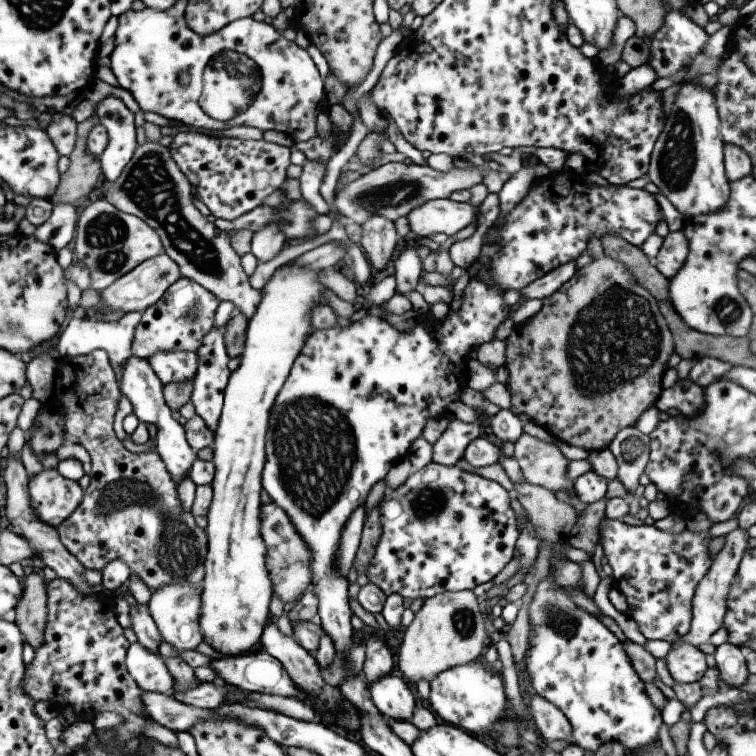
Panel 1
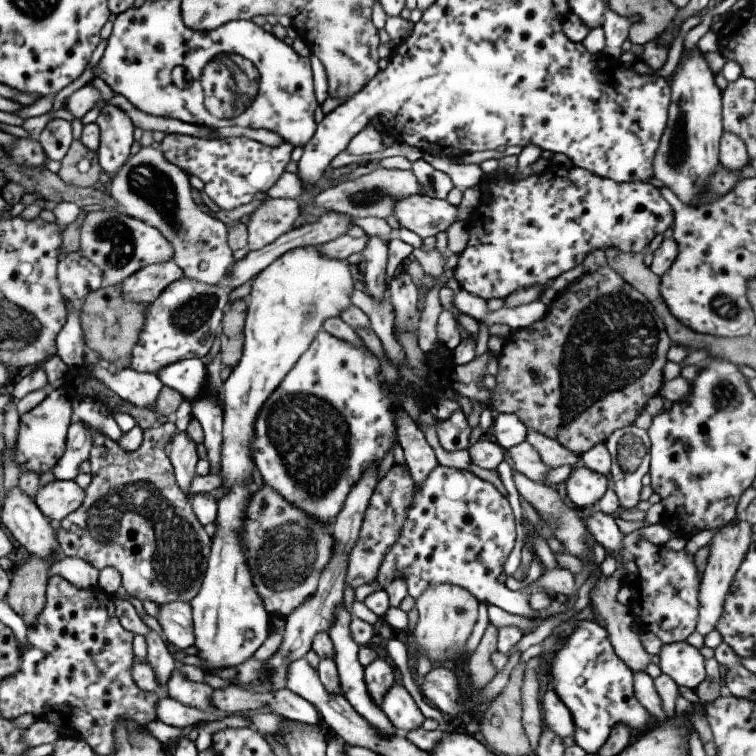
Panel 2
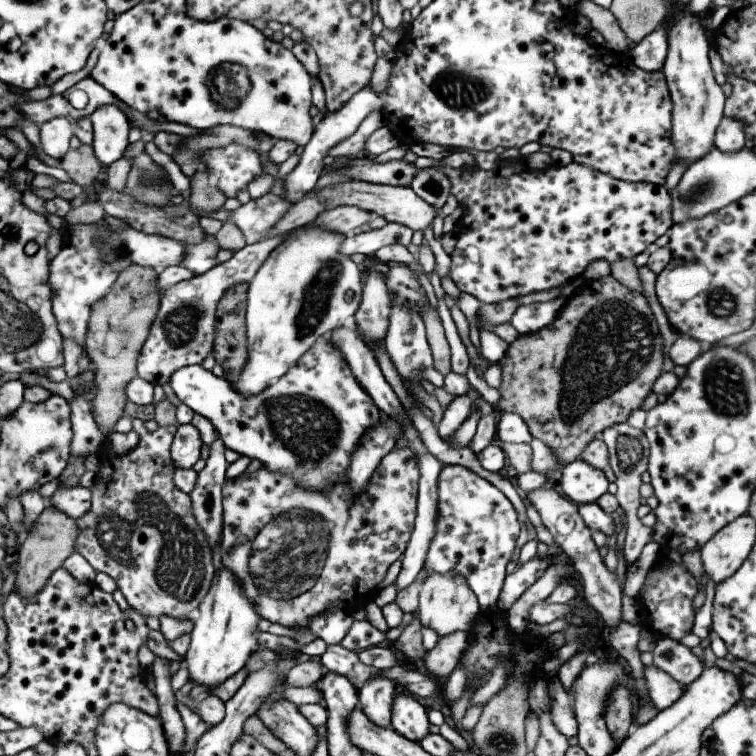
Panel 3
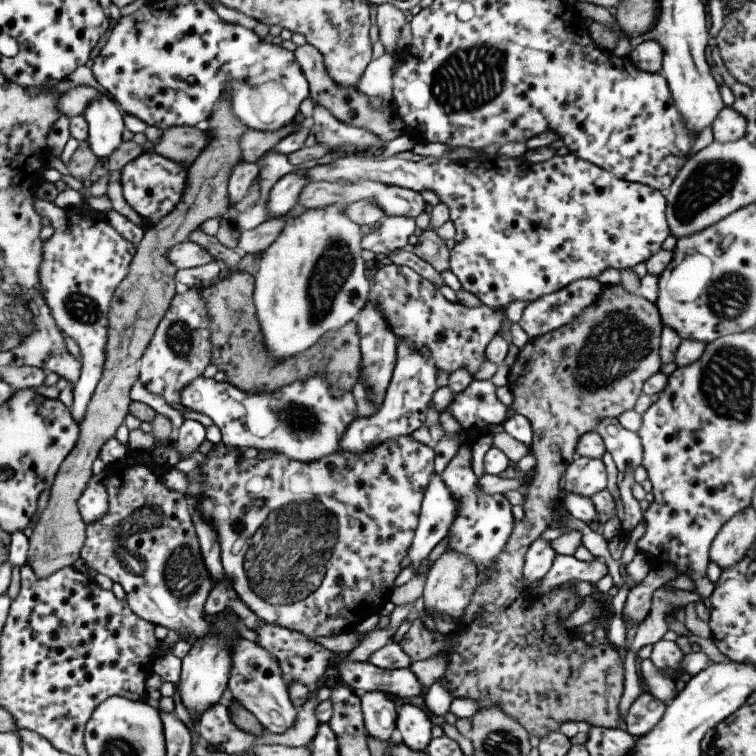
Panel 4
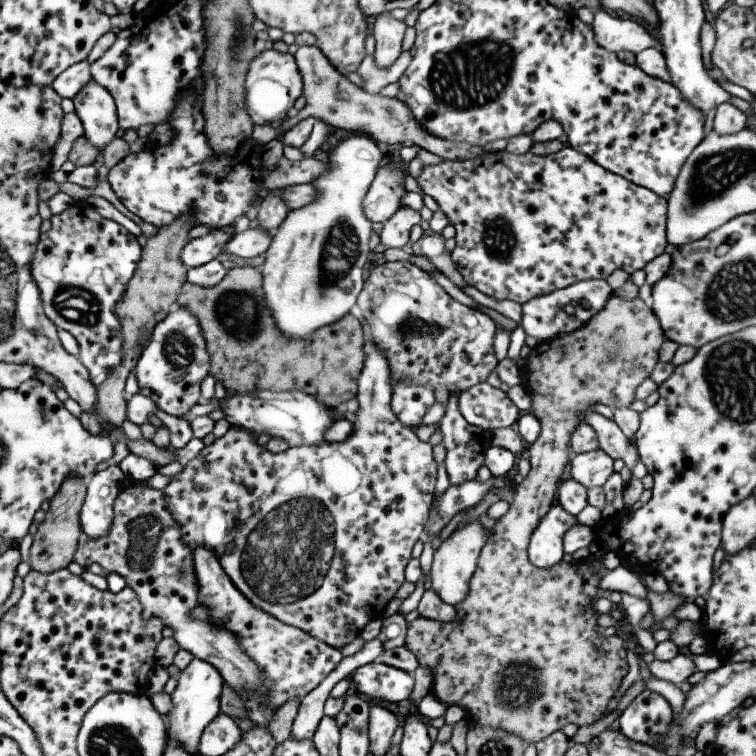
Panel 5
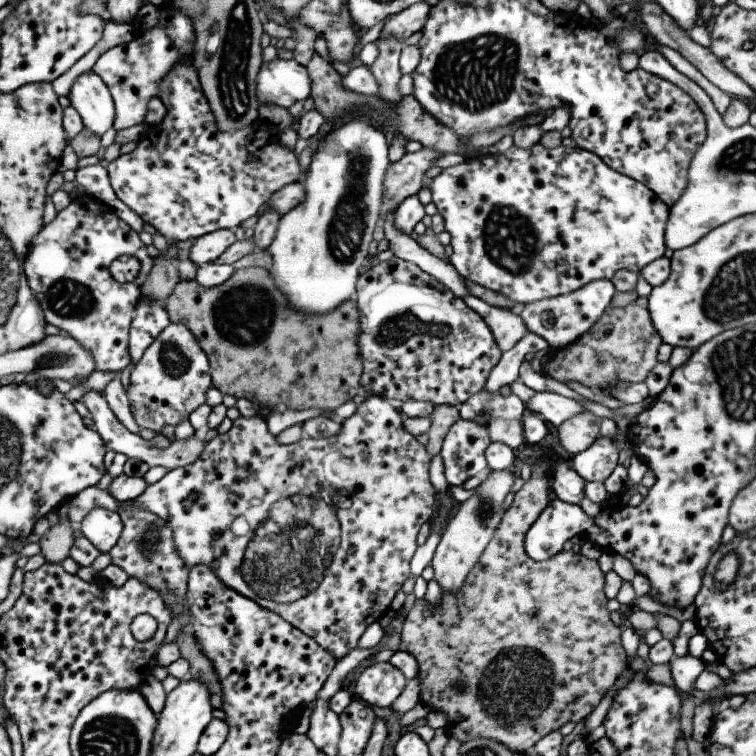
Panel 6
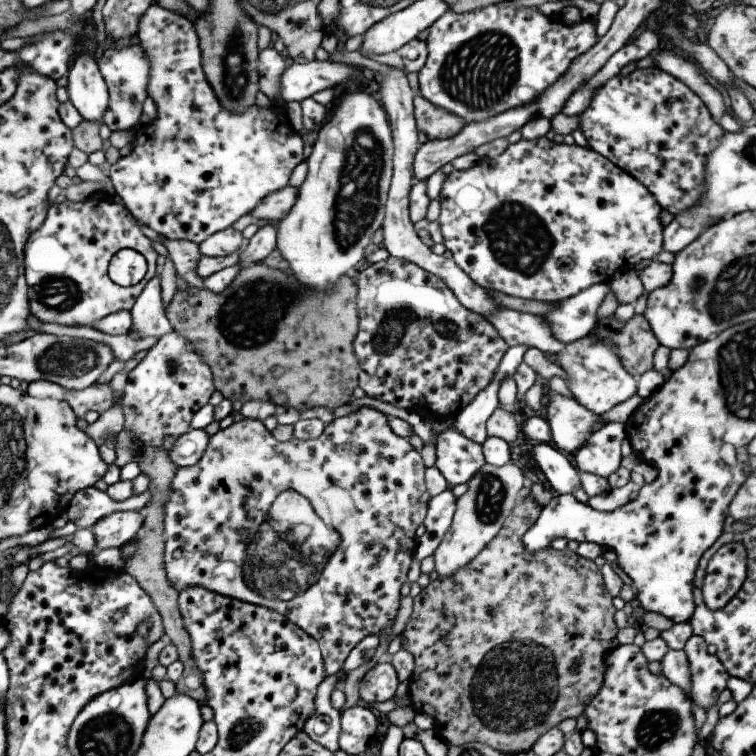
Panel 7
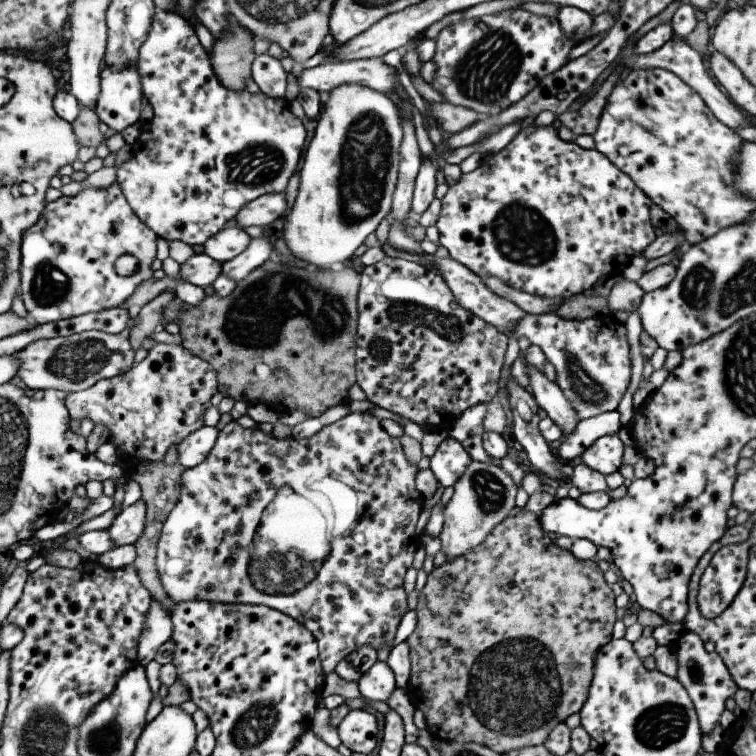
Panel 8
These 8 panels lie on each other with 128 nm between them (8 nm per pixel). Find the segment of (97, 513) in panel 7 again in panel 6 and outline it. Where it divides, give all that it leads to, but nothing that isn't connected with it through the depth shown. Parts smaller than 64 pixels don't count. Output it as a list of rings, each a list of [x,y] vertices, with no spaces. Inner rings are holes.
[[[365,394],[365,400],[356,408],[353,415],[340,424],[341,430],[336,436],[327,439],[303,436],[298,442],[289,445],[279,445],[275,441],[275,438],[267,431],[266,422],[261,416],[238,417],[232,421],[230,430],[218,433],[204,445],[198,459],[192,464],[185,468],[178,467],[168,471],[161,480],[147,486],[146,490],[133,500],[136,507],[151,512],[166,522],[172,531],[174,548],[187,567],[191,568],[199,563],[210,567],[215,576],[228,588],[255,602],[259,607],[273,612],[285,623],[303,632],[318,646],[329,652],[336,662],[345,654],[353,651],[367,626],[378,622],[390,609],[393,597],[410,576],[408,565],[417,548],[417,533],[422,524],[429,522],[436,502],[436,491],[430,484],[428,476],[429,454],[404,429],[403,417],[398,412],[396,403],[392,403],[385,397]],[[95,486],[85,488],[75,494],[68,502],[67,517],[71,525],[77,527],[80,521],[94,507],[102,507],[111,511],[116,510],[117,502],[107,491],[98,490]]]

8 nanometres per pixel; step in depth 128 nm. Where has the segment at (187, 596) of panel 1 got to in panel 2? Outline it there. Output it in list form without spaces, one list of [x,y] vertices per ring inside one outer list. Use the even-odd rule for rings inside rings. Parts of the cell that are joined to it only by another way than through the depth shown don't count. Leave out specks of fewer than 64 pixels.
[[[172,601],[157,605],[157,624],[165,641],[178,650],[185,650],[194,644],[192,609],[183,601]]]

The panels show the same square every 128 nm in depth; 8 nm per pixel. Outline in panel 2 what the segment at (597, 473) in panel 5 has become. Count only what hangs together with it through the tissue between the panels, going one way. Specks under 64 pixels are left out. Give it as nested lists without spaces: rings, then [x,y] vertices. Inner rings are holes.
[[[577,464],[565,482],[565,500],[576,510],[594,506],[608,490],[607,480]]]

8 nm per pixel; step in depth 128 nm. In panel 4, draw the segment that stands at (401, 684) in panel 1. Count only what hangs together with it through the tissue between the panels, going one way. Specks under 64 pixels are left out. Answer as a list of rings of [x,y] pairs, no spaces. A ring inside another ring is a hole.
[[[409,703],[397,707],[395,726],[401,734],[401,743],[415,752],[423,752],[429,744],[432,739],[430,728],[434,722],[429,714]]]

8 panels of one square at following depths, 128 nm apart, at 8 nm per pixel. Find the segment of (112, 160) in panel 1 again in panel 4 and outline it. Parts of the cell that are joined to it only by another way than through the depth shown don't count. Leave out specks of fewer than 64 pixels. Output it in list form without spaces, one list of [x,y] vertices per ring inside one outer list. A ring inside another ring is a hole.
[[[101,92],[85,106],[81,116],[87,123],[86,141],[91,152],[98,159],[107,158],[122,141],[122,112],[111,98]]]

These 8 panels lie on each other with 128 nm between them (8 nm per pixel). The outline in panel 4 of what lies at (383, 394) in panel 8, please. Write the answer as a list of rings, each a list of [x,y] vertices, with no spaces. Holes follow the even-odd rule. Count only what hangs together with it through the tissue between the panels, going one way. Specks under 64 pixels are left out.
[[[403,265],[379,266],[370,282],[366,302],[381,312],[396,342],[403,338],[409,348],[419,350],[429,362],[433,362],[437,372],[451,374],[463,368],[473,377],[478,367],[487,361],[485,348],[489,340],[500,334],[506,318],[503,310],[493,310],[487,305],[466,307],[448,301],[429,280]]]

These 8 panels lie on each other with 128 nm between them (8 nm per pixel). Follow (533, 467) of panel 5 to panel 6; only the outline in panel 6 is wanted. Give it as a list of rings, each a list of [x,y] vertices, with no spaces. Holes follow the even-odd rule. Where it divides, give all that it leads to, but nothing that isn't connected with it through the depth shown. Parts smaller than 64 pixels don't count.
[[[631,303],[622,308],[608,305],[601,317],[572,344],[561,349],[551,348],[553,356],[540,372],[564,385],[577,382],[592,391],[604,393],[618,383],[643,382],[657,363],[656,353],[661,344],[646,308]],[[541,448],[541,452],[539,455],[537,454],[536,458],[539,460],[533,466],[533,470],[530,471],[530,478],[515,492],[513,503],[507,510],[504,510],[492,538],[485,546],[484,552],[479,556],[474,568],[471,568],[462,588],[455,594],[442,593],[441,602],[436,608],[428,606],[423,598],[415,600],[411,609],[405,614],[402,623],[398,651],[411,654],[418,665],[416,678],[420,685],[419,701],[431,708],[431,711],[440,711],[447,716],[446,732],[459,743],[471,741],[476,737],[484,737],[503,744],[513,753],[526,752],[543,736],[552,731],[558,731],[566,723],[576,724],[580,720],[584,720],[598,705],[609,688],[615,684],[615,681],[627,672],[627,656],[620,644],[621,627],[614,626],[609,620],[609,612],[605,608],[608,599],[603,595],[604,574],[599,569],[598,562],[584,558],[581,554],[573,554],[571,551],[560,551],[555,557],[547,561],[533,561],[524,552],[524,537],[527,530],[550,502],[547,496],[551,490],[551,484],[548,483],[551,483],[550,470],[553,457],[554,455],[549,448]]]

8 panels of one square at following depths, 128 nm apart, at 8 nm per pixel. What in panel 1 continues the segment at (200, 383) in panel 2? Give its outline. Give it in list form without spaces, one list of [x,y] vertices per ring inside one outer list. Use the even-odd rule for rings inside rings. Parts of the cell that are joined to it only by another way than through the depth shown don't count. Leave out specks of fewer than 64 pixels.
[[[155,352],[148,355],[147,362],[162,385],[193,380],[197,370],[197,356],[194,352]]]

